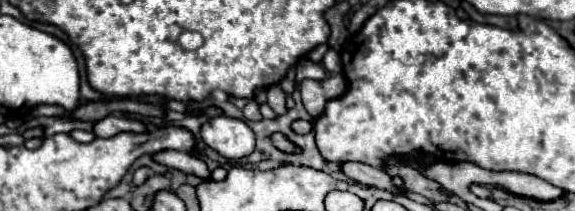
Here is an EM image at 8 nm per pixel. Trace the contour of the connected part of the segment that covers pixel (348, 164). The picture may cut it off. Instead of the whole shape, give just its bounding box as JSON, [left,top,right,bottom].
[340,161,398,193]

